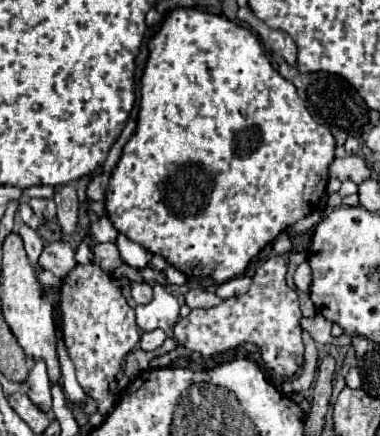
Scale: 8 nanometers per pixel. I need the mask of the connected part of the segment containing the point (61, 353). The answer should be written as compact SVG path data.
M58 340L56 342L56 350L58 350L58 360L60 360L60 368L62 368L62 388L64 388L64 394L68 396L68 400L72 404L80 404L86 394L82 390L82 386L76 382L76 372L74 372L74 364L68 356L68 348L64 344L64 340Z

